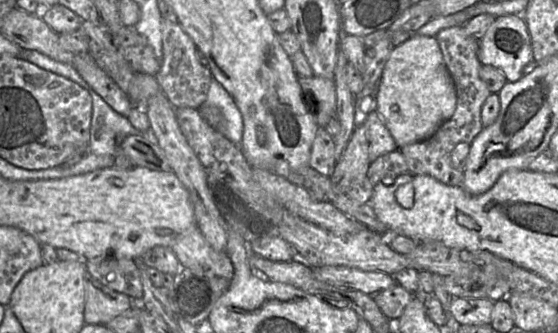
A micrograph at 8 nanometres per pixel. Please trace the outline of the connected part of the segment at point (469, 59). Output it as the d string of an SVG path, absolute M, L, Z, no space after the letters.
M463 26L445 28L435 36L441 49L446 67L454 81L457 105L452 117L445 121L428 139L400 148L408 165L408 172L426 174L450 186L462 186L463 171L455 169L451 164L451 152L454 147L465 142L470 144L481 132L481 109L492 93L479 75L481 63L478 59L479 41L468 35Z

